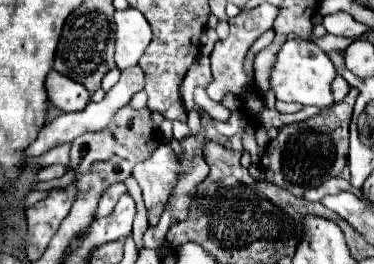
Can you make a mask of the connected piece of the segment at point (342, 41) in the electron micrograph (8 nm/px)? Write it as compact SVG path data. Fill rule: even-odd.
M324 34L324 36L312 36L310 38L314 44L318 44L324 52L332 52L332 50L344 50L352 40L350 38L342 38L342 36L334 36L334 34Z

